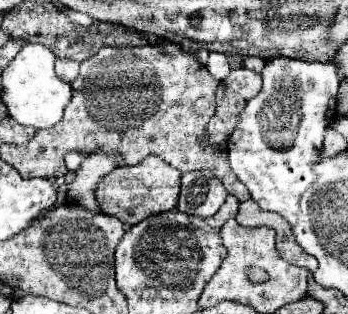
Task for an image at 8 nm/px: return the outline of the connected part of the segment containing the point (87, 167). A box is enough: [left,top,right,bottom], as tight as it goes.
[67,154,121,210]

